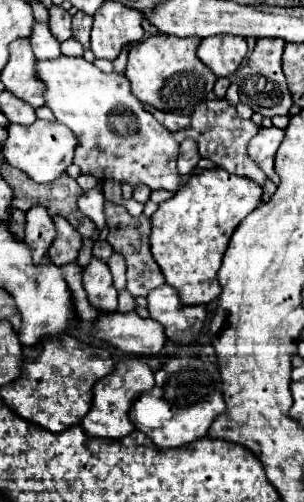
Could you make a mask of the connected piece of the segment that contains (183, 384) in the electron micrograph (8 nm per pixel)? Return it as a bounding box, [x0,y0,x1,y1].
[133,358,225,448]

